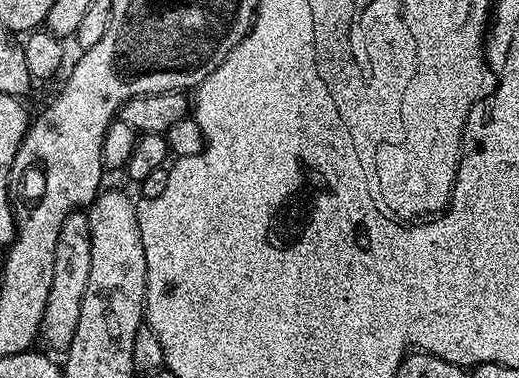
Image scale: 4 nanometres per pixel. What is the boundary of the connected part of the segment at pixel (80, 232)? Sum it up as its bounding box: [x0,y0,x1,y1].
[41,209,91,353]

